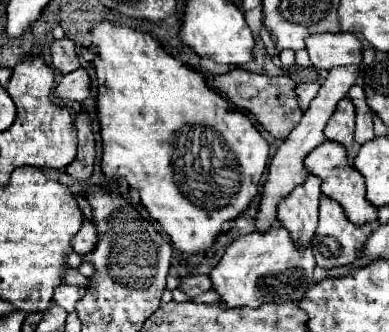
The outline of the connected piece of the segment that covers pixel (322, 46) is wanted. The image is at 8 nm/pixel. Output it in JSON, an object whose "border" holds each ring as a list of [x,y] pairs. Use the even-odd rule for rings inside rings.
{"border":[[[350,32],[338,34],[312,34],[306,40],[306,50],[316,68],[336,68],[360,64],[364,44]]]}

